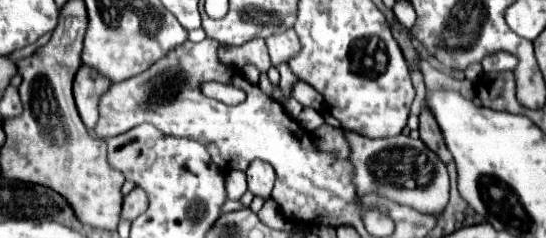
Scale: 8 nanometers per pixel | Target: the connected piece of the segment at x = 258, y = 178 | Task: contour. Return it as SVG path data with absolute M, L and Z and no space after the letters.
M255 159L249 165L249 169L247 169L247 185L249 185L249 191L255 197L269 199L271 197L273 183L275 183L275 171L273 171L273 167L269 167L269 163L265 163L265 161Z

